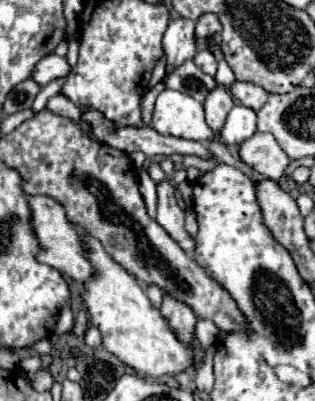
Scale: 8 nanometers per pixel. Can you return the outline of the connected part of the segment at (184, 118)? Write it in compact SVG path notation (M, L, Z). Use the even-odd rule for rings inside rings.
M165 89L159 93L151 127L161 135L193 139L201 143L213 139L213 131L205 123L203 105L191 95L173 89Z

